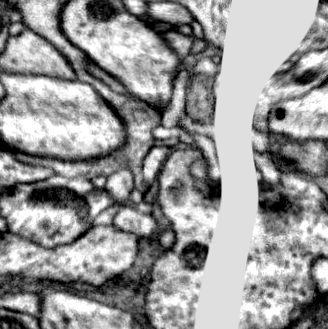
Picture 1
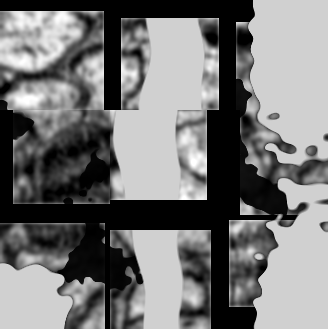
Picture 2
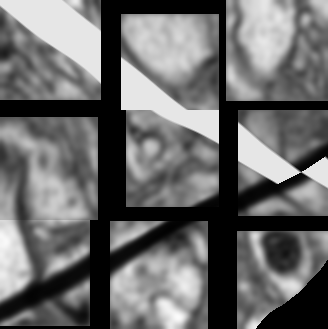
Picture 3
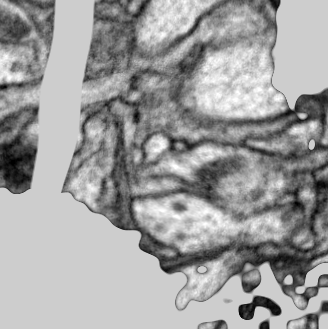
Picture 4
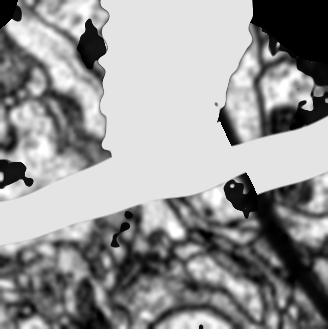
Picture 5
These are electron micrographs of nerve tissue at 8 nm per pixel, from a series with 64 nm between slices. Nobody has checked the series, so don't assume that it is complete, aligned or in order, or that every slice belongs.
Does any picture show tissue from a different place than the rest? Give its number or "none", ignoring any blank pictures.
2

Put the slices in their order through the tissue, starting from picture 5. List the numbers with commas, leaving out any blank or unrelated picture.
5, 3, 4, 1

